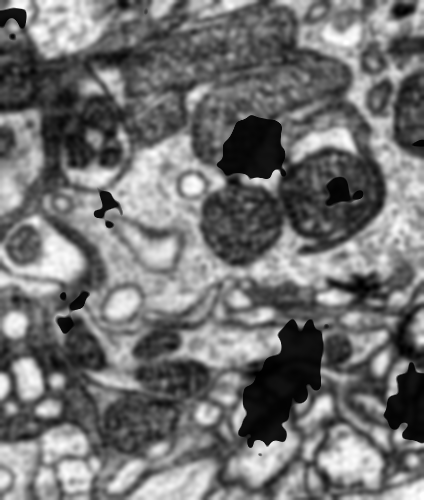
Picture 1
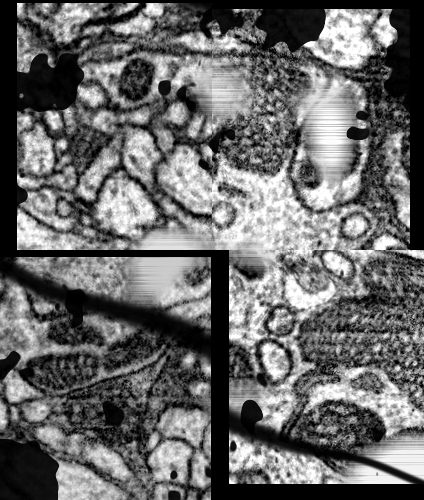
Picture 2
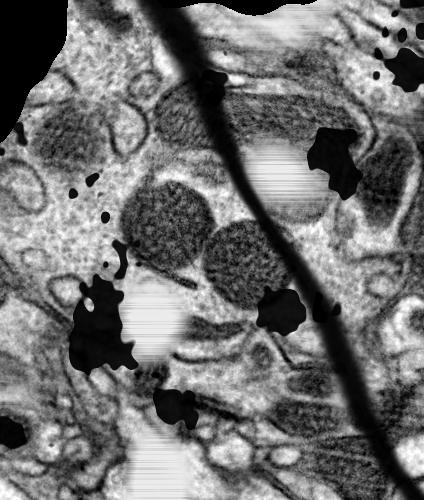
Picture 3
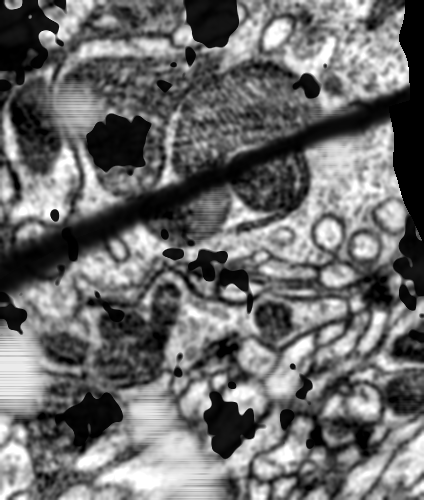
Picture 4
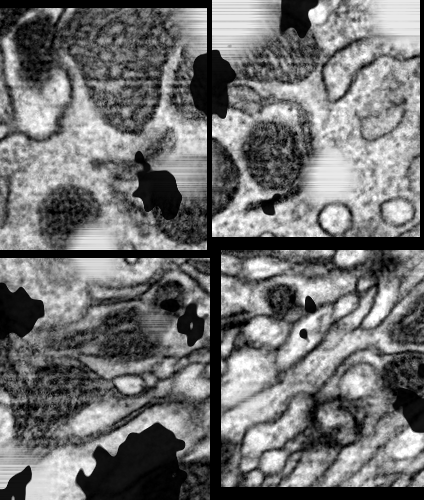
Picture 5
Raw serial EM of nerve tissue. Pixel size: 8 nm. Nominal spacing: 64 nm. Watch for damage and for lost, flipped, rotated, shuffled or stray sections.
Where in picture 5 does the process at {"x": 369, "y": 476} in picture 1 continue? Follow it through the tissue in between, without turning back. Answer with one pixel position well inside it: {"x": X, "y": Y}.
{"x": 299, "y": 417}

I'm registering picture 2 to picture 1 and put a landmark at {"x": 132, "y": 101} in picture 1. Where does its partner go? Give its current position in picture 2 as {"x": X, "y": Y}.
{"x": 282, "y": 121}

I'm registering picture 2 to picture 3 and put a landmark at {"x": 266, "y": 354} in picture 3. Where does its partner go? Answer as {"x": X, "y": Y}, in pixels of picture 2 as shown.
{"x": 14, "y": 306}

